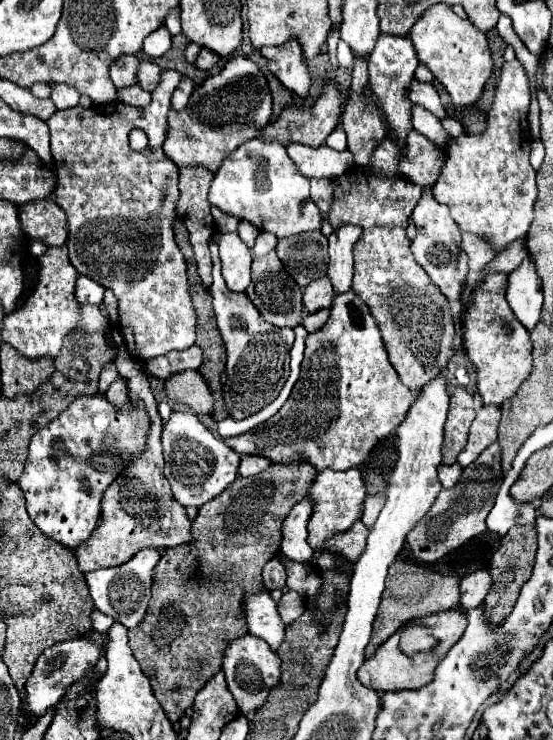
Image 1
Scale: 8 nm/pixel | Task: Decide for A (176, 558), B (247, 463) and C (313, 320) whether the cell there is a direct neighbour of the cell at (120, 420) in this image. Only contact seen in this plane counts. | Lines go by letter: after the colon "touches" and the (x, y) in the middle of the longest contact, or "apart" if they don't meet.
A: apart
B: apart
C: apart

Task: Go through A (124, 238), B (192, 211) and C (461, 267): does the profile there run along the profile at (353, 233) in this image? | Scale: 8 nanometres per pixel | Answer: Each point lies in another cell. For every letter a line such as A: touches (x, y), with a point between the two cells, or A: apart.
A: apart
B: apart
C: apart

